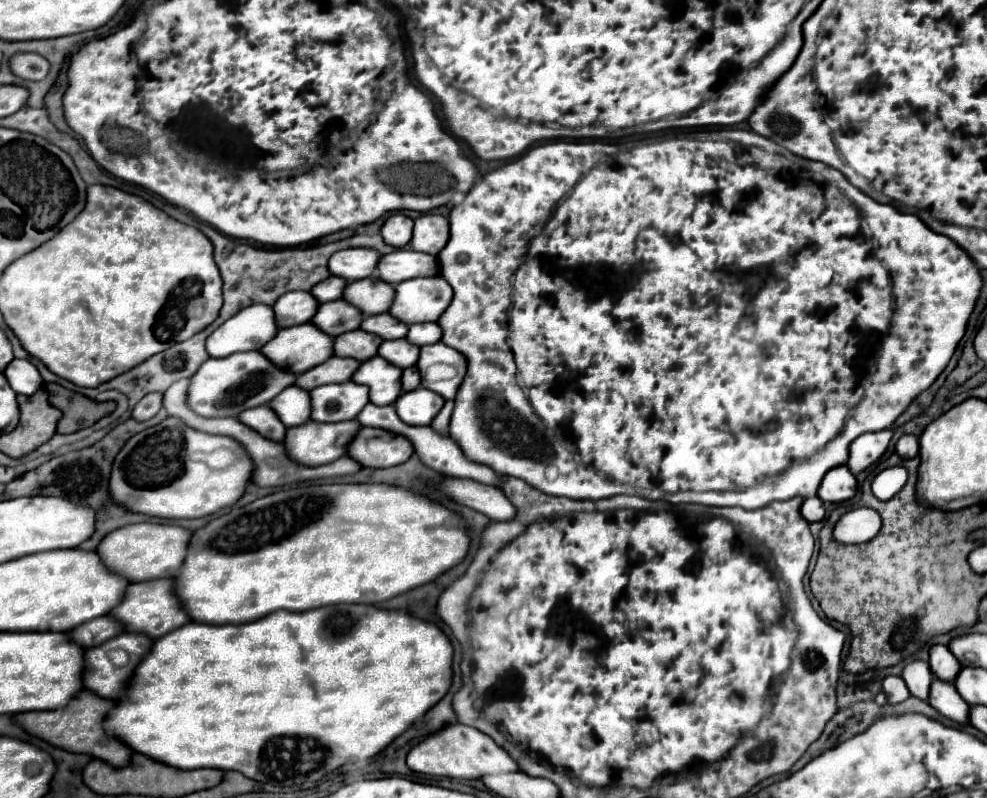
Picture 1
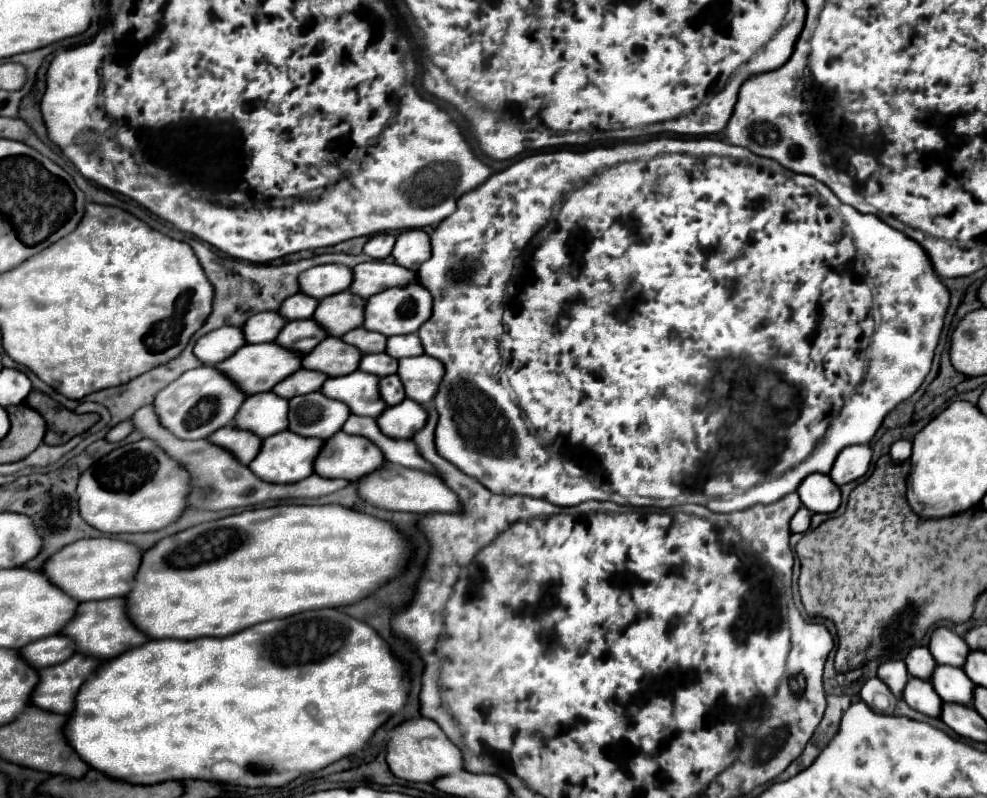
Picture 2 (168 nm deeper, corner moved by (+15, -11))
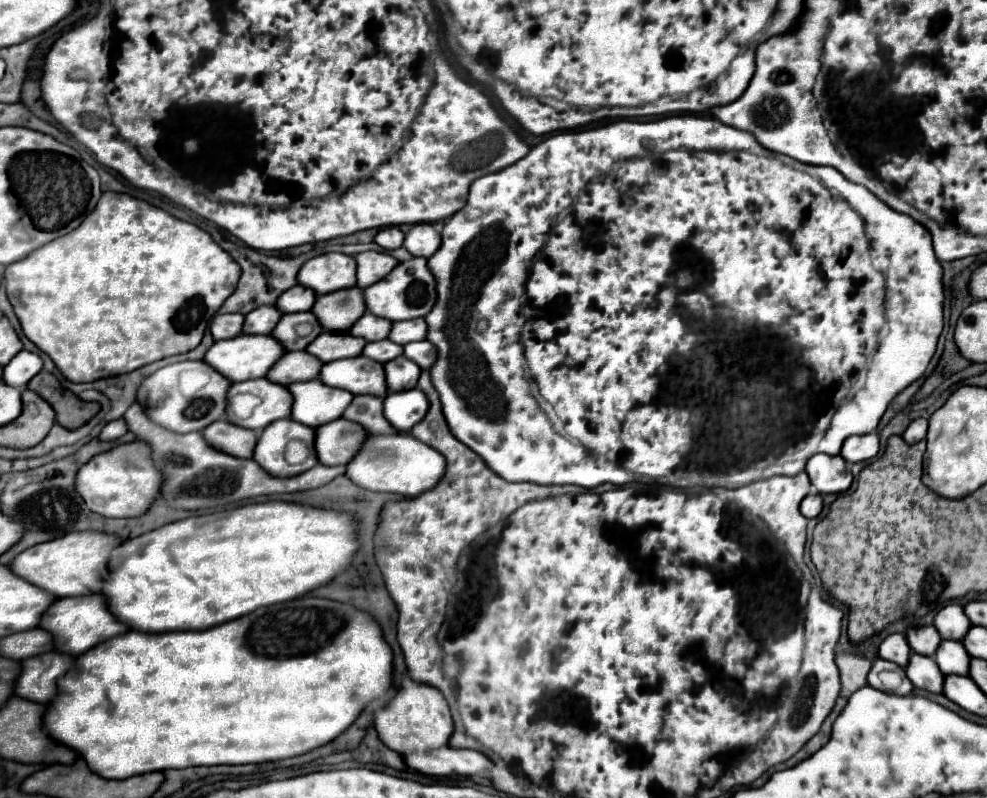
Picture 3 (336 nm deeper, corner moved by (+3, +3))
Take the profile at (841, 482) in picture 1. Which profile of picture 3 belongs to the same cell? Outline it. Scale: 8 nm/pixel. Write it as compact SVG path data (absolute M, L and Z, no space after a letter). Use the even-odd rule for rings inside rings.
M815 454L807 462L807 474L819 494L843 494L853 482L847 462L841 456Z

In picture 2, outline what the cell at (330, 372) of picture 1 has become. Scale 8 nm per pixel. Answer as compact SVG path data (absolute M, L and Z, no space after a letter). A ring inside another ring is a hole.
M297 370L291 376L287 376L285 380L281 380L279 384L273 386L273 392L285 400L299 396L299 394L309 394L309 392L317 392L321 388L321 384L327 380L325 374L315 372L315 370Z

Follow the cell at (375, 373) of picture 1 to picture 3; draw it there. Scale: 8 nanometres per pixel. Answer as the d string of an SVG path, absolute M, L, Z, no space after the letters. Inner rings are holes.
M365 356L347 358L347 360L333 360L321 368L321 382L349 390L351 394L369 394L377 398L387 396L385 384L385 370L383 364L369 360Z

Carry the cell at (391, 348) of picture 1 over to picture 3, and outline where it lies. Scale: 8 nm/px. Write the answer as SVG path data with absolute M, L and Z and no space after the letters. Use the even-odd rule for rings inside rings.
M389 338L379 340L379 342L369 342L363 350L363 356L371 358L375 362L381 362L381 364L385 364L385 362L389 362L389 360L401 356L401 354L403 354L403 346L391 342Z

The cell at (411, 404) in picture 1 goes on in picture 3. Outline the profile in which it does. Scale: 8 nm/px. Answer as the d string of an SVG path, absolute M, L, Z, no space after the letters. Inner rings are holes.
M403 390L397 394L387 394L383 400L385 418L397 424L399 432L409 432L417 422L421 422L429 410L429 400L423 390Z

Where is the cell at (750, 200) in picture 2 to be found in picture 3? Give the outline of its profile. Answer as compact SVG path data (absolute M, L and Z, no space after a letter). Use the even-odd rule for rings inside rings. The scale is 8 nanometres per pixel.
M683 114L683 116L665 116L648 122L619 119L589 130L552 134L543 142L539 142L535 148L531 148L529 154L517 160L515 164L495 174L477 178L469 188L469 200L465 208L453 214L445 222L441 236L443 236L441 248L427 262L437 278L437 288L439 288L437 304L425 316L429 326L427 340L433 342L439 350L437 362L431 368L431 382L441 396L443 414L453 436L465 446L469 446L473 452L477 452L487 464L487 468L507 482L527 480L535 484L575 484L583 488L595 488L607 482L615 486L623 486L629 482L643 482L677 486L677 488L706 486L736 489L756 480L777 475L795 476L799 472L807 474L805 466L813 455L825 453L829 456L837 456L841 452L845 438L853 434L869 434L877 430L879 420L885 414L891 400L899 392L903 392L909 384L919 380L927 370L943 330L943 302L945 302L943 268L933 254L931 238L925 226L921 226L907 214L895 212L877 196L873 196L865 186L845 180L835 168L801 164L789 156L767 150L757 142L753 134L741 132L709 116ZM675 148L687 148L687 150L675 150ZM693 150L707 150L707 152L693 152ZM709 150L731 150L731 152L709 152ZM635 156L645 156L645 158L635 158ZM801 170L805 170L807 174ZM823 182L829 188L825 188ZM561 214L565 214L565 218L561 218ZM463 224L467 226L467 234L463 234ZM541 242L545 242L543 248ZM529 258L533 260L529 262ZM873 266L877 266L877 270ZM525 274L527 274L527 282L525 282ZM523 294L527 294L527 300L515 300L521 298ZM717 316L721 320L719 318L715 320ZM677 324L685 328L677 328ZM765 326L769 326L771 330ZM773 330L777 330L779 334L773 334ZM781 334L785 334L791 340L791 344L799 350L801 364L811 372L809 382L805 382L809 388L807 390L803 388L801 400L799 394L793 394L793 386L789 386L789 374L793 374L793 370L801 374L801 366L795 366L795 358L789 358L789 342L781 342ZM691 345L696 345L693 348L694 354L701 358L695 360L681 358L689 354L687 348ZM715 380L721 380L721 384L709 386L709 390L713 390L713 402L707 402L707 384ZM725 380L733 390L727 392L727 388L721 388L725 386ZM843 398L850 400L841 406L841 410L837 410L837 404L843 402ZM669 402L673 402L675 406ZM831 416L833 420L829 425ZM751 430L755 430L755 434ZM737 434L743 434L743 438L737 438ZM724 450L727 450L727 462L723 461ZM773 452L783 453L774 455ZM720 456L725 465L720 462Z

